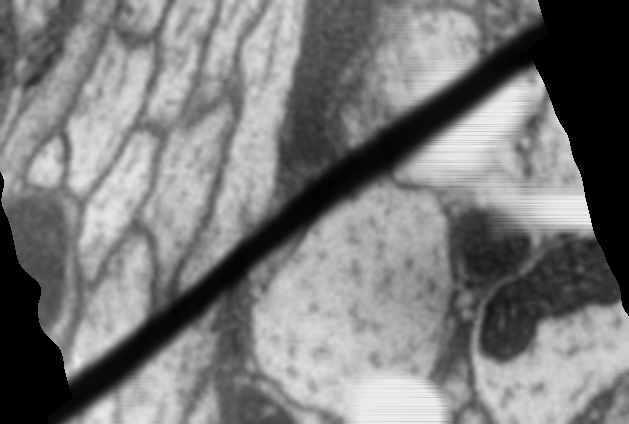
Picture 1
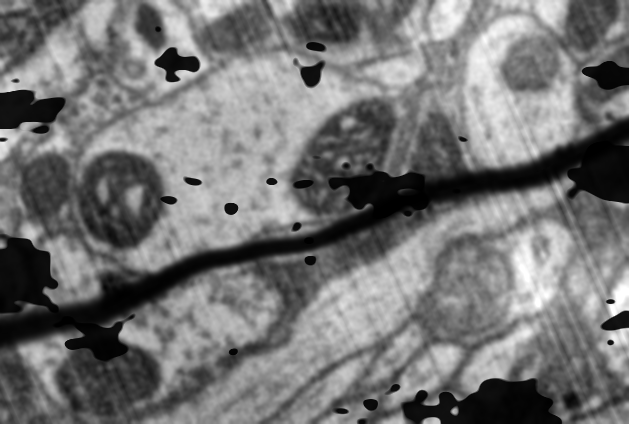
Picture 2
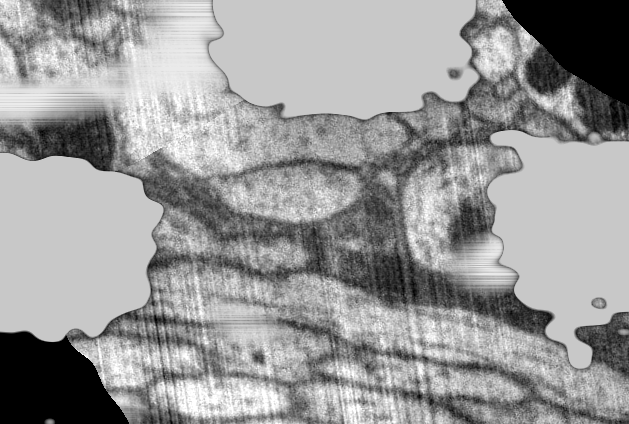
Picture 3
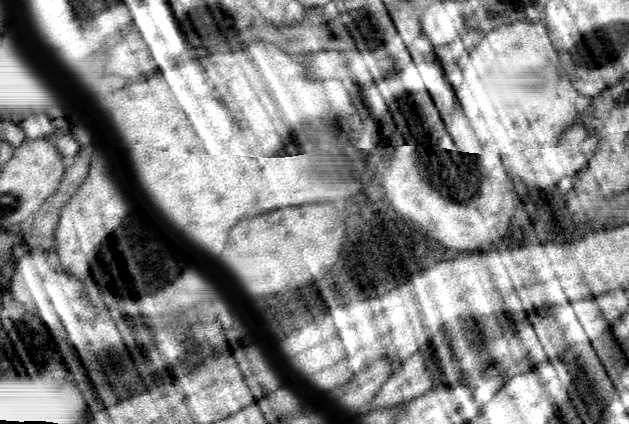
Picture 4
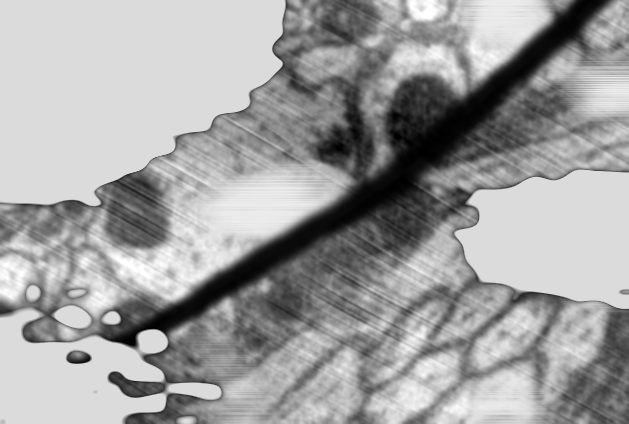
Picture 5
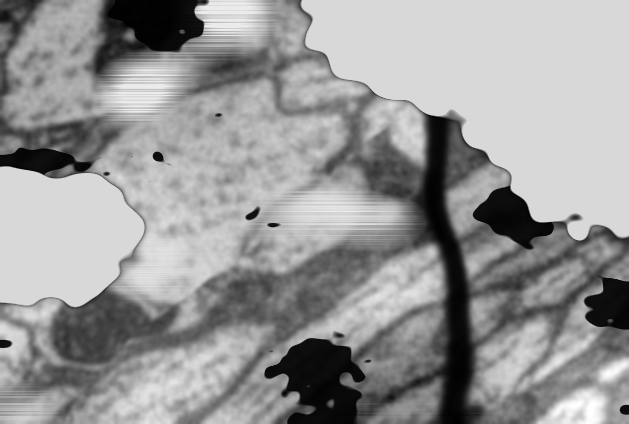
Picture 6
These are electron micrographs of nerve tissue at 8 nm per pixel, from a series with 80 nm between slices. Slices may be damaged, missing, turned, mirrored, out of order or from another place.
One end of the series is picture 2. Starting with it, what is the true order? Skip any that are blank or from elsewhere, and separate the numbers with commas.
2, 4, 5, 6, 3, 1

